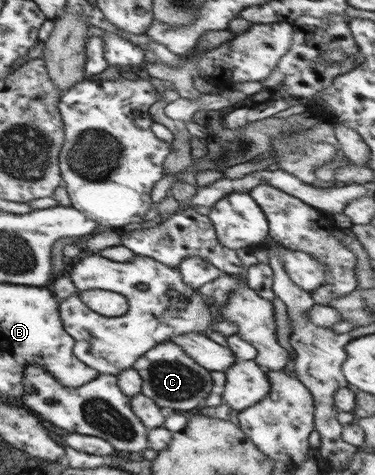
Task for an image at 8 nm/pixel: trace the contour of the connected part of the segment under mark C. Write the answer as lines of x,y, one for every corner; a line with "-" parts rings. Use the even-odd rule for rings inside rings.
171,341
155,344
133,364
143,379
141,392
161,407
177,411
194,411
204,405
206,397
216,390
211,372
189,357
185,350

